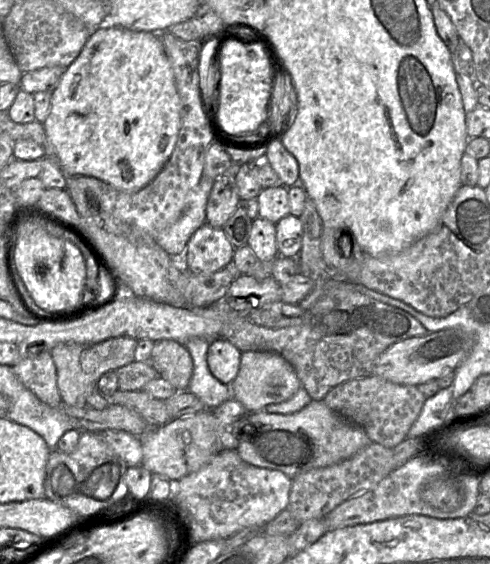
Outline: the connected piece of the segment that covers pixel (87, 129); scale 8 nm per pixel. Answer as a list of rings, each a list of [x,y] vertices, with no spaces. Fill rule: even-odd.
[[[104,25],[90,34],[78,57],[65,69],[51,93],[50,110],[42,125],[67,175],[94,177],[117,190],[136,192],[167,163],[181,128],[181,101],[159,34]]]

